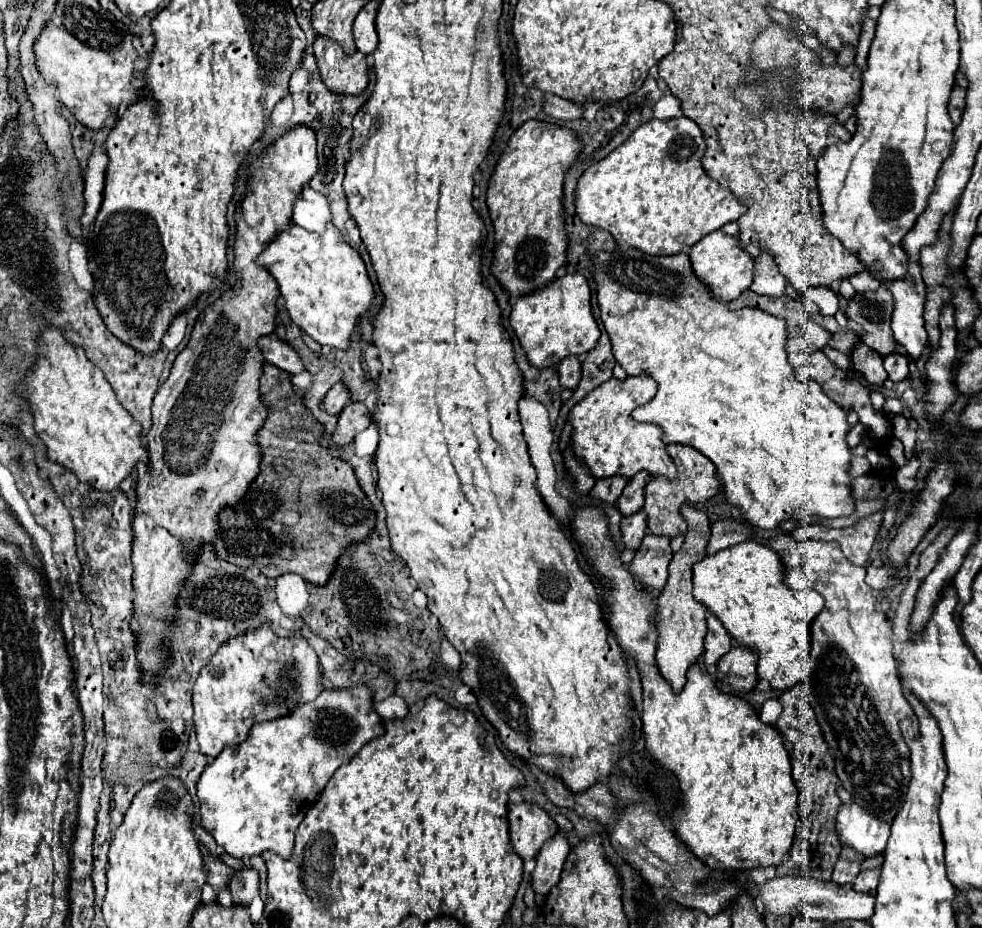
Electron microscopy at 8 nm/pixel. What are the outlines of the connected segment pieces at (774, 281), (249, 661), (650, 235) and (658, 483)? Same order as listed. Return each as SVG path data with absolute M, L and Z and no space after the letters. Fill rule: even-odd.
M762 251L754 259L754 283L750 285L750 289L758 295L780 297L780 295L784 295L784 287L786 287L786 279L778 271L772 255Z
M270 625L230 639L194 683L194 729L202 755L216 759L224 747L234 747L238 739L246 739L254 723L286 717L296 703L316 699L322 691L318 679L318 655L306 639L282 639L274 635Z
M688 117L676 119L652 119L638 127L626 143L616 147L606 159L588 167L576 187L576 213L582 223L606 229L616 241L624 241L648 255L676 255L686 253L704 235L722 229L730 221L738 221L746 207L734 199L724 187L714 183L700 165L706 141L700 127Z
M670 445L668 455L672 457L678 475L674 481L668 479L650 479L646 485L646 503L644 503L644 513L648 515L648 531L654 535L666 535L666 537L676 537L676 535L686 535L686 525L680 513L680 507L684 503L696 505L696 503L704 503L708 499L712 499L718 493L718 479L716 479L716 471L714 465L698 451L694 451L692 447L682 447L682 445Z

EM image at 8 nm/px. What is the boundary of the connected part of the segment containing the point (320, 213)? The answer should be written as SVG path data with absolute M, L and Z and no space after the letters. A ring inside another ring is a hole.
M304 187L292 207L292 221L306 231L322 233L326 223L330 223L330 207L322 193Z

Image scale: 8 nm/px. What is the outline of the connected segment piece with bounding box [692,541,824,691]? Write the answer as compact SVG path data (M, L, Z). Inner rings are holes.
M744 541L696 563L692 579L694 599L722 621L738 645L758 655L758 679L768 681L776 691L790 689L804 679L810 657L810 623L824 603L816 591L790 591L782 583L782 575L780 557L770 547Z

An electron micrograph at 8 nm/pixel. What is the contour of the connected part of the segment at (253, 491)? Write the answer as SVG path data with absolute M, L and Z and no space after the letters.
M264 363L262 369L260 401L268 409L268 417L258 429L258 445L262 455L260 473L236 505L226 505L220 511L220 529L212 543L214 553L218 559L224 559L232 565L258 567L270 579L276 579L284 573L298 573L308 583L320 585L326 583L330 571L334 571L334 563L342 553L342 547L348 547L350 543L362 541L370 535L376 515L372 503L356 483L352 467L318 443L322 437L322 425L316 423L310 411L306 411L302 395L294 393L292 383L288 381L290 375L286 375L286 371L278 371L270 363Z

